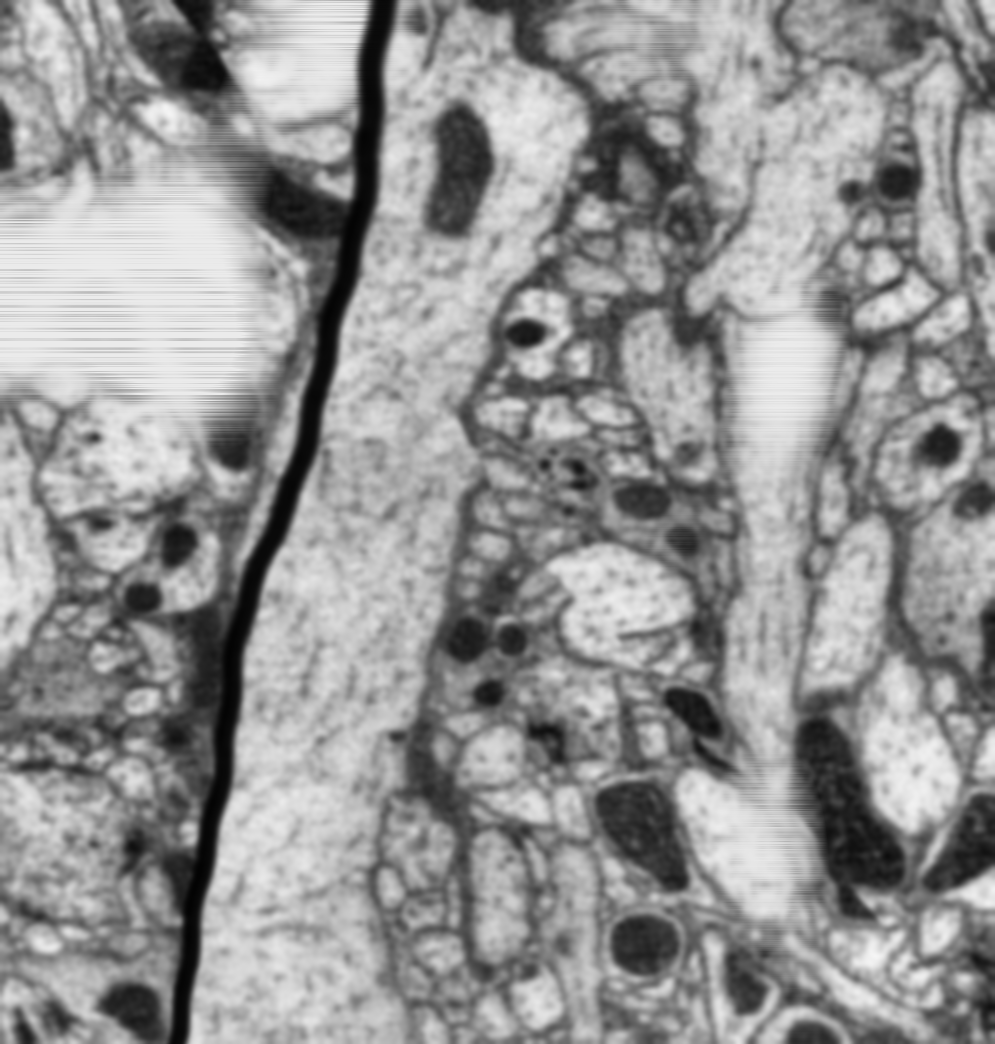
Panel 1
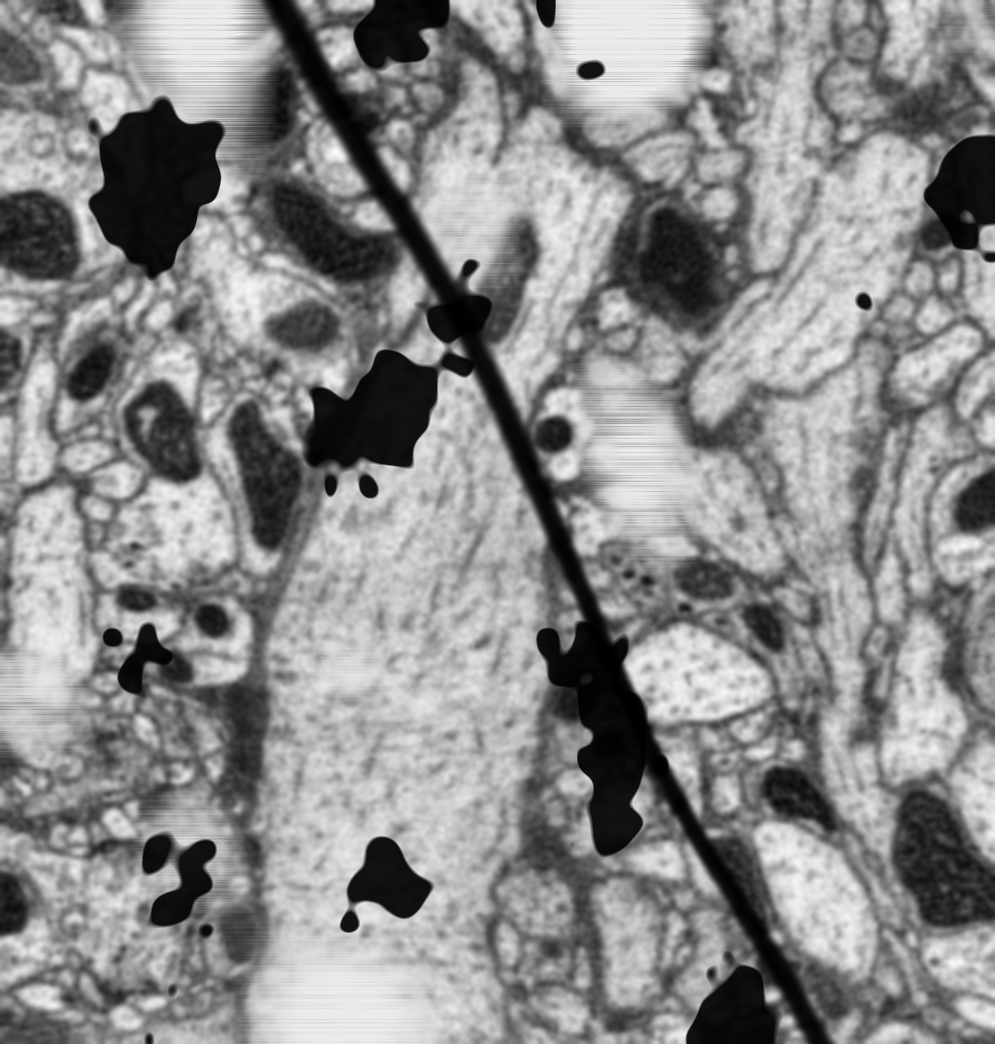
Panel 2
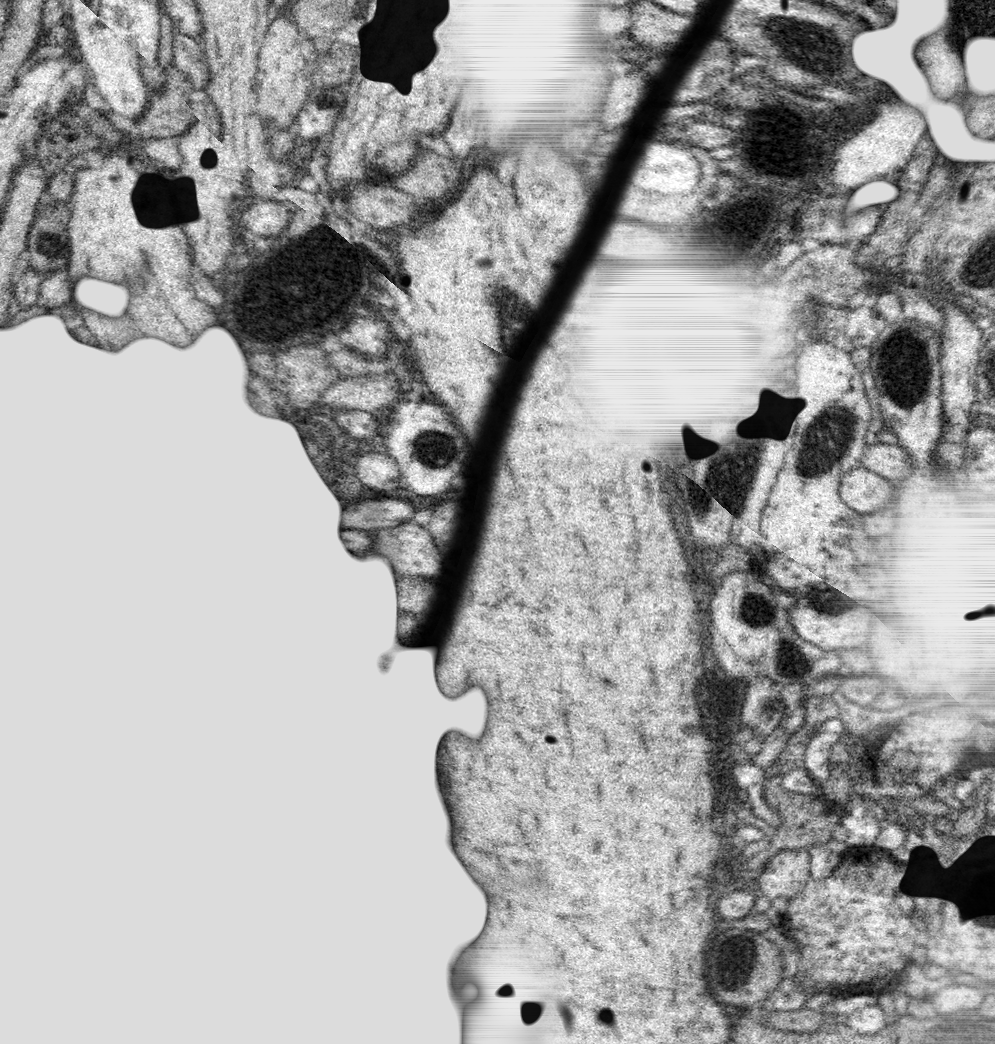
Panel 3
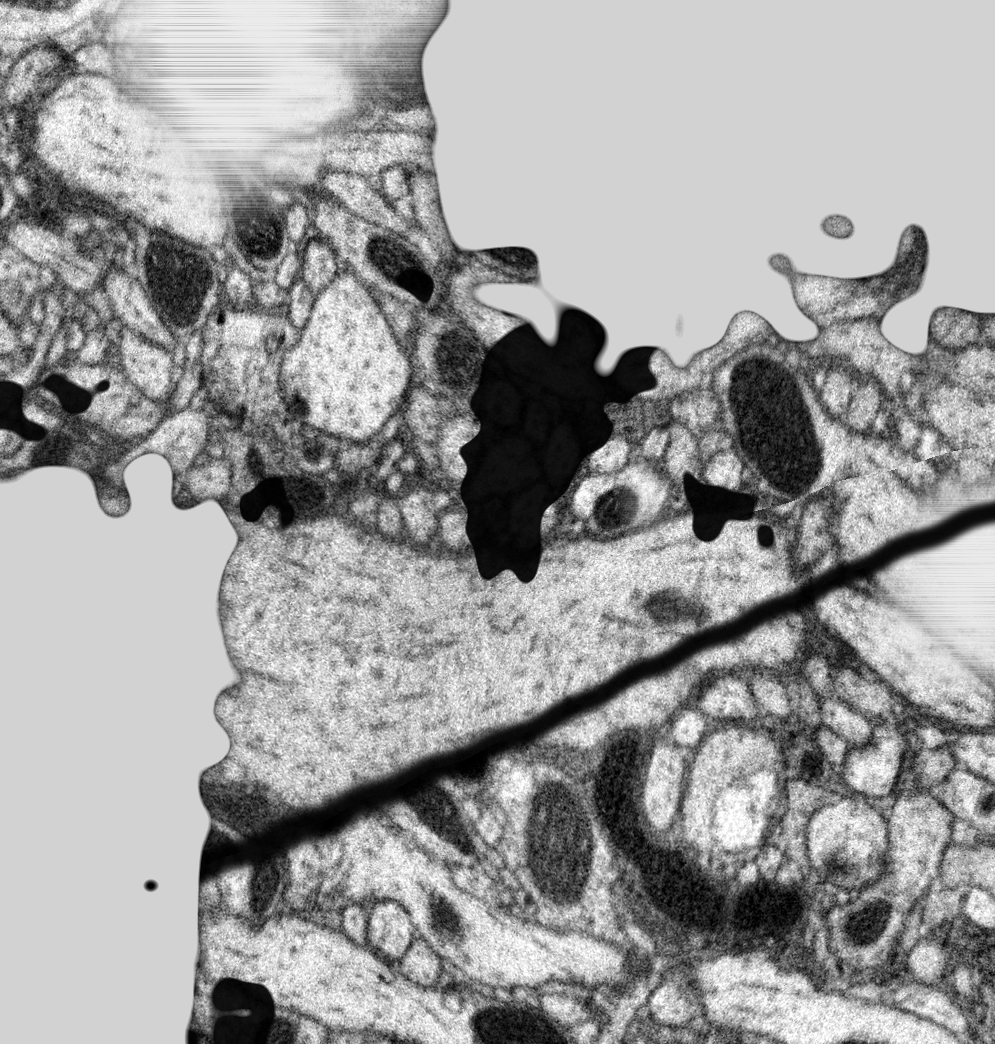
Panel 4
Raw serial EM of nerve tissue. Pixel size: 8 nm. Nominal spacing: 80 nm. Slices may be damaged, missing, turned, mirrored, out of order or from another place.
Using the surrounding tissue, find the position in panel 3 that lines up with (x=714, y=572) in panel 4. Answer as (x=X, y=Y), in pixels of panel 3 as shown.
(x=477, y=312)

